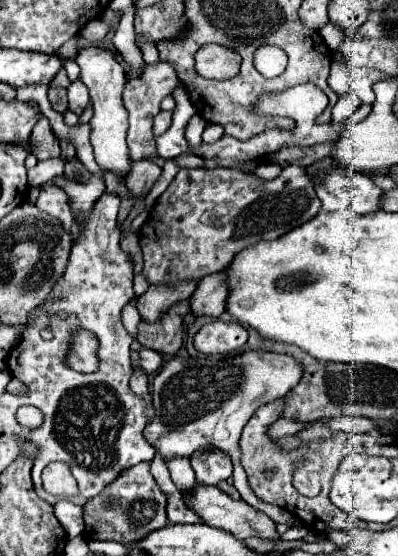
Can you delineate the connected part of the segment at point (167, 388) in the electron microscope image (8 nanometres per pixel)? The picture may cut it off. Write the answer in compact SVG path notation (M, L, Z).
M246 351L234 357L174 357L170 359L154 377L152 381L152 401L154 401L154 419L144 427L142 435L144 439L156 449L158 455L162 455L164 463L172 461L174 457L190 457L196 449L214 445L224 451L234 461L234 487L242 495L242 499L248 503L248 499L254 495L254 491L248 485L248 475L242 467L242 451L240 451L240 435L248 419L254 415L254 411L266 403L272 403L274 399L284 397L302 377L302 367L288 355L280 353L268 353L268 351Z

